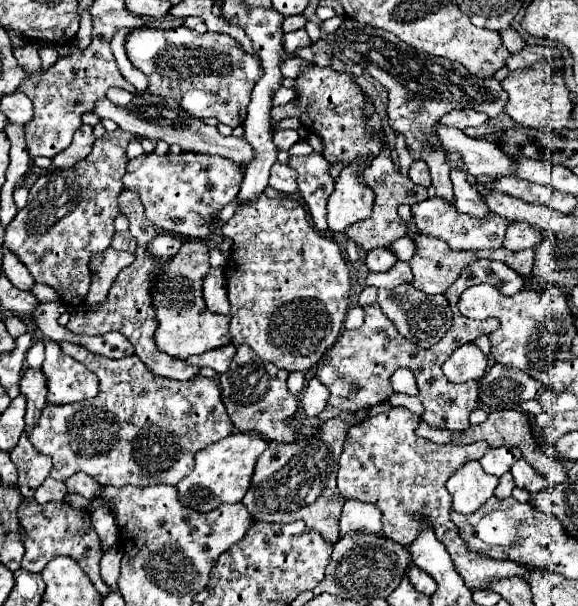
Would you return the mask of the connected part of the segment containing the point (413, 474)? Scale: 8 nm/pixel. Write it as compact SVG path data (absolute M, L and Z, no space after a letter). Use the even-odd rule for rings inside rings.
M393 406L391 410L379 416L367 416L361 424L349 428L343 454L339 460L339 494L345 500L361 500L375 504L383 514L383 530L385 536L407 546L415 540L427 524L435 530L435 536L447 546L451 560L455 562L457 572L463 576L469 590L487 590L487 586L495 580L517 576L527 576L527 568L509 560L493 560L487 554L471 552L467 544L461 540L457 526L451 522L451 494L445 488L447 478L455 468L463 466L463 462L479 460L489 444L475 442L469 446L457 444L433 444L415 434L419 424L419 416L403 406Z

